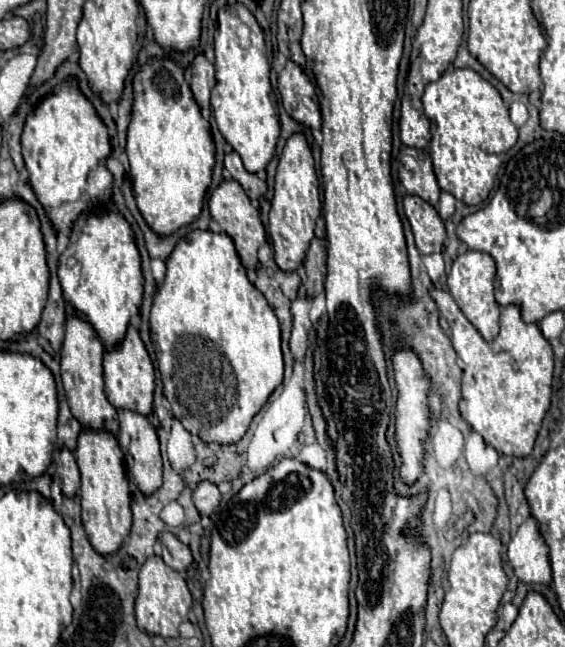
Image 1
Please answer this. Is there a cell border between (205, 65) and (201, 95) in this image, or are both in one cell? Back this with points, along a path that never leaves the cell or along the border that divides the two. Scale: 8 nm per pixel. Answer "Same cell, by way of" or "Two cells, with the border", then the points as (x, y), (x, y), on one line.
Same cell, by way of (203, 88)

